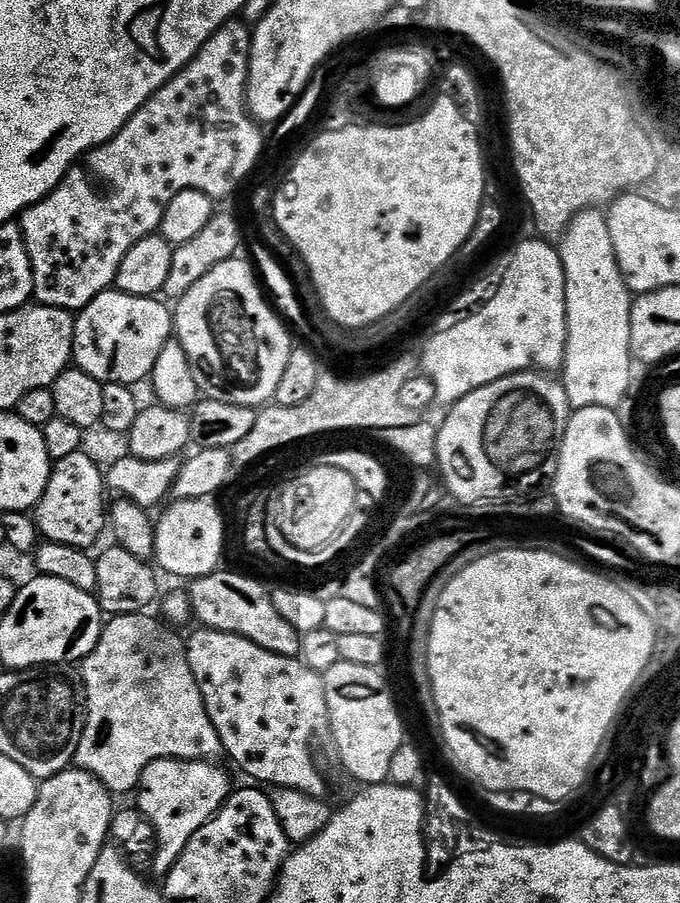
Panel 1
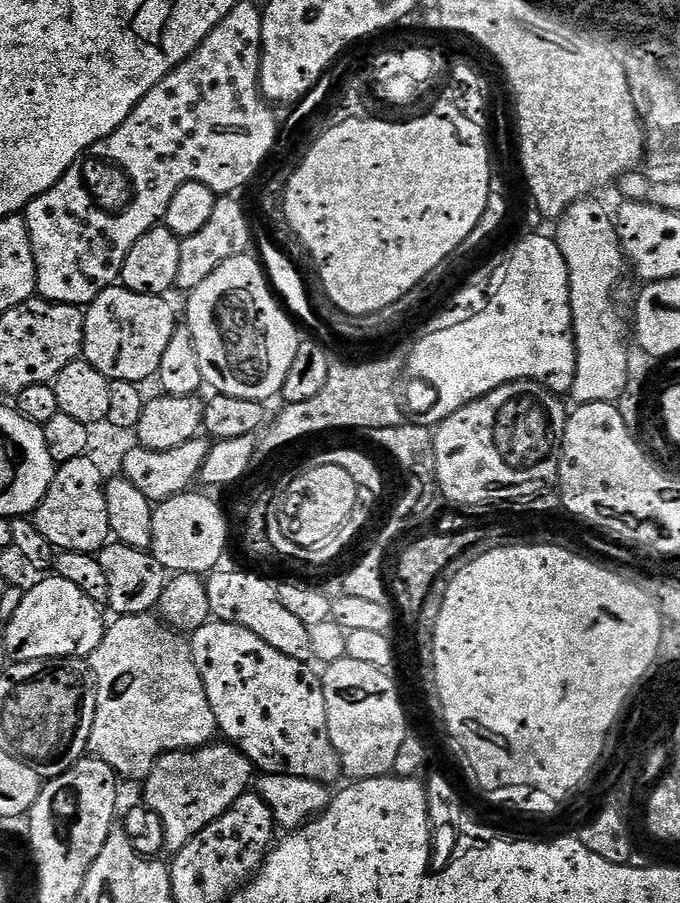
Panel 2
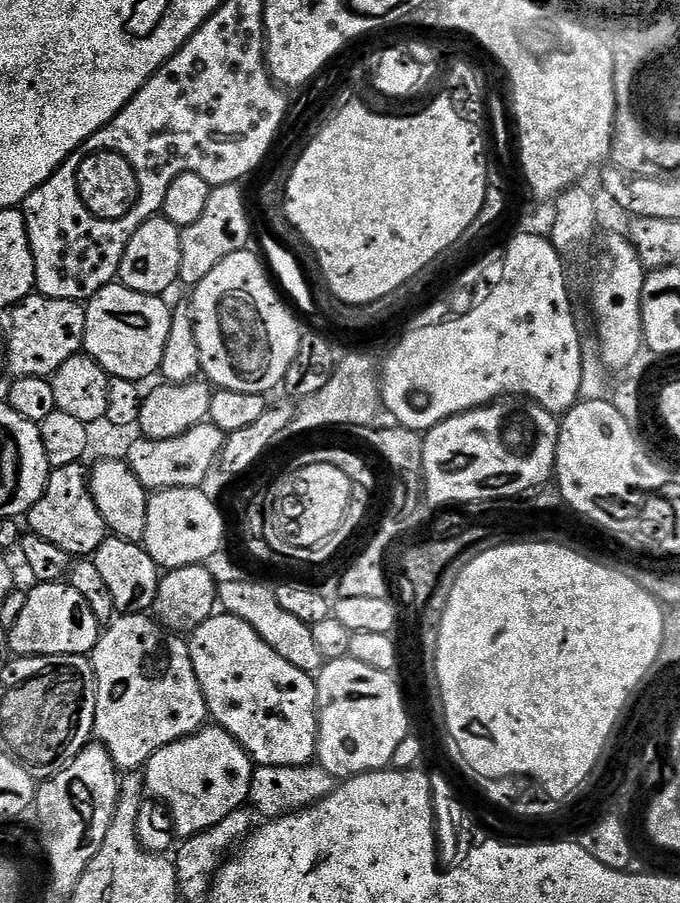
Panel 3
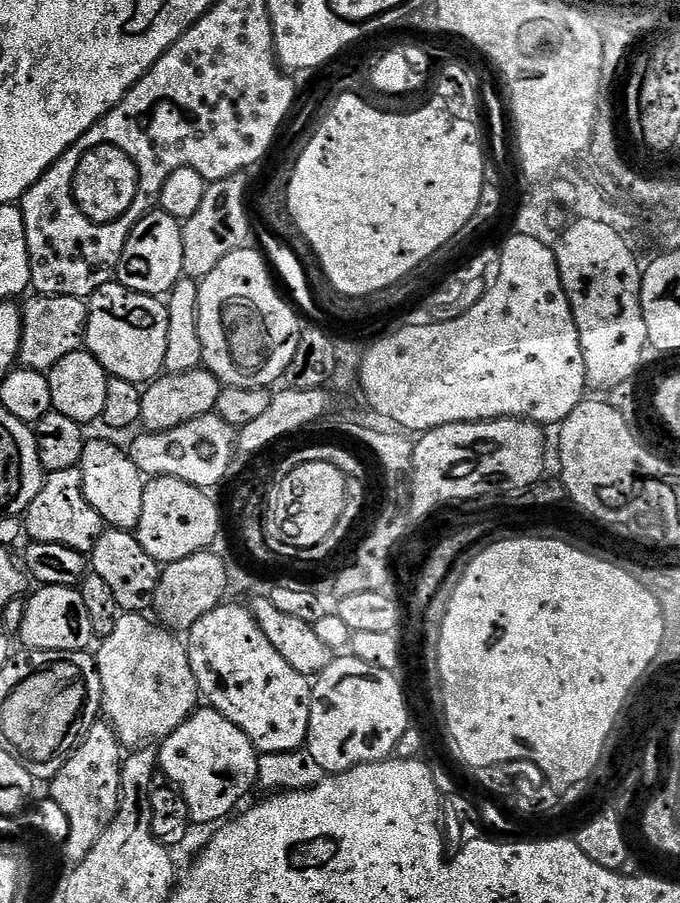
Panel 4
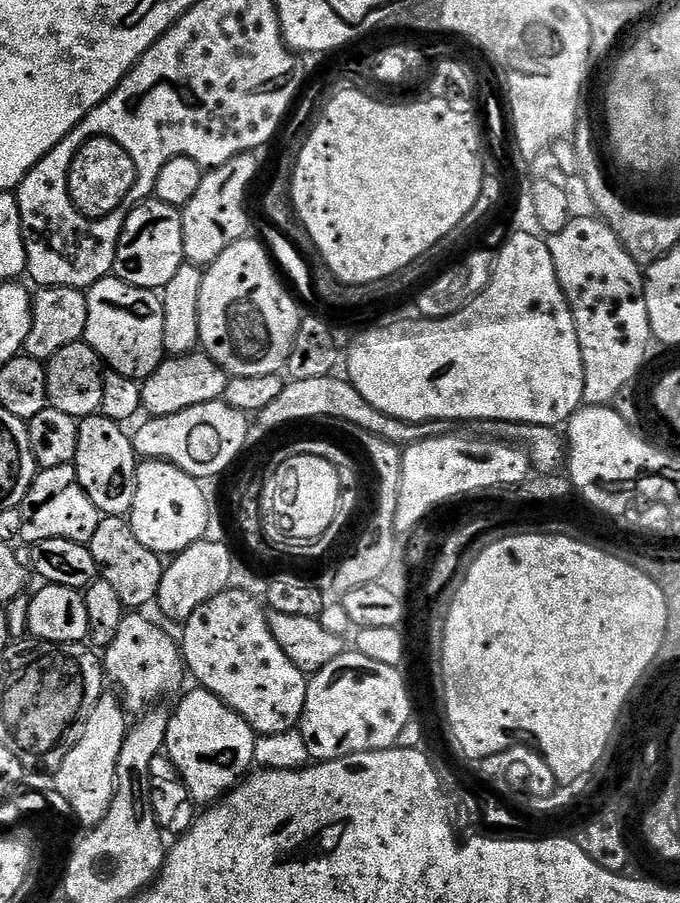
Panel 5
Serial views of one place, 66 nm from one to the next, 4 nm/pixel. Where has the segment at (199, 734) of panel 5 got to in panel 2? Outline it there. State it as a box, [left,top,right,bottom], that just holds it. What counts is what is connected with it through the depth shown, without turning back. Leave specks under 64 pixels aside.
[143,742,253,850]

